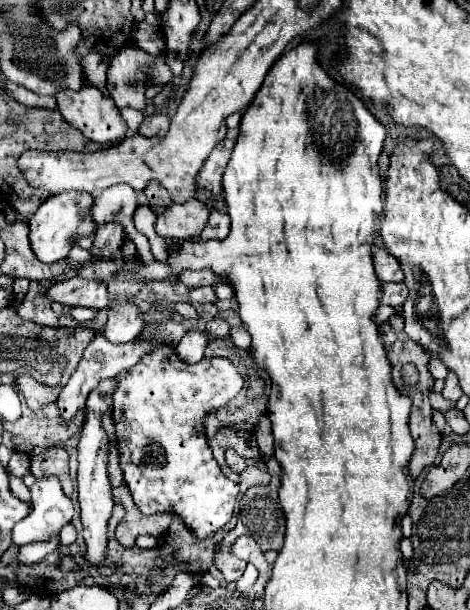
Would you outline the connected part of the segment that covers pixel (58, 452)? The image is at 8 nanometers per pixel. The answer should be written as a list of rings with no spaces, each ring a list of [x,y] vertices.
[[[54,446],[40,455],[31,456],[31,473],[36,479],[56,475],[62,481],[66,495],[72,495],[72,481],[68,475],[68,453],[60,446]]]

